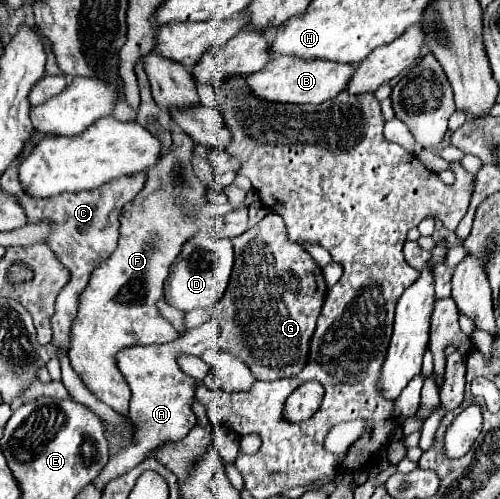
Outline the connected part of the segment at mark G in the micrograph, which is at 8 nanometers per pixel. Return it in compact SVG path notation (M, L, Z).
M268 213L254 229L238 235L232 243L236 253L234 273L222 301L216 303L216 315L222 327L218 345L222 351L234 353L238 359L246 361L256 379L274 381L282 377L296 377L308 363L310 339L326 297L322 269L298 243L288 239L284 219L278 213Z

